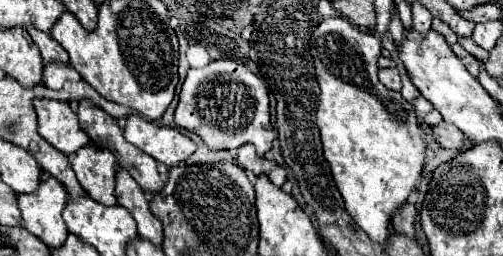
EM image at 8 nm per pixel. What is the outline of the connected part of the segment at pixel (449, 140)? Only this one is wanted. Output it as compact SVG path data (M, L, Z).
M441 122L437 126L433 126L435 130L435 138L443 148L451 148L451 150L465 150L465 134L447 122Z

